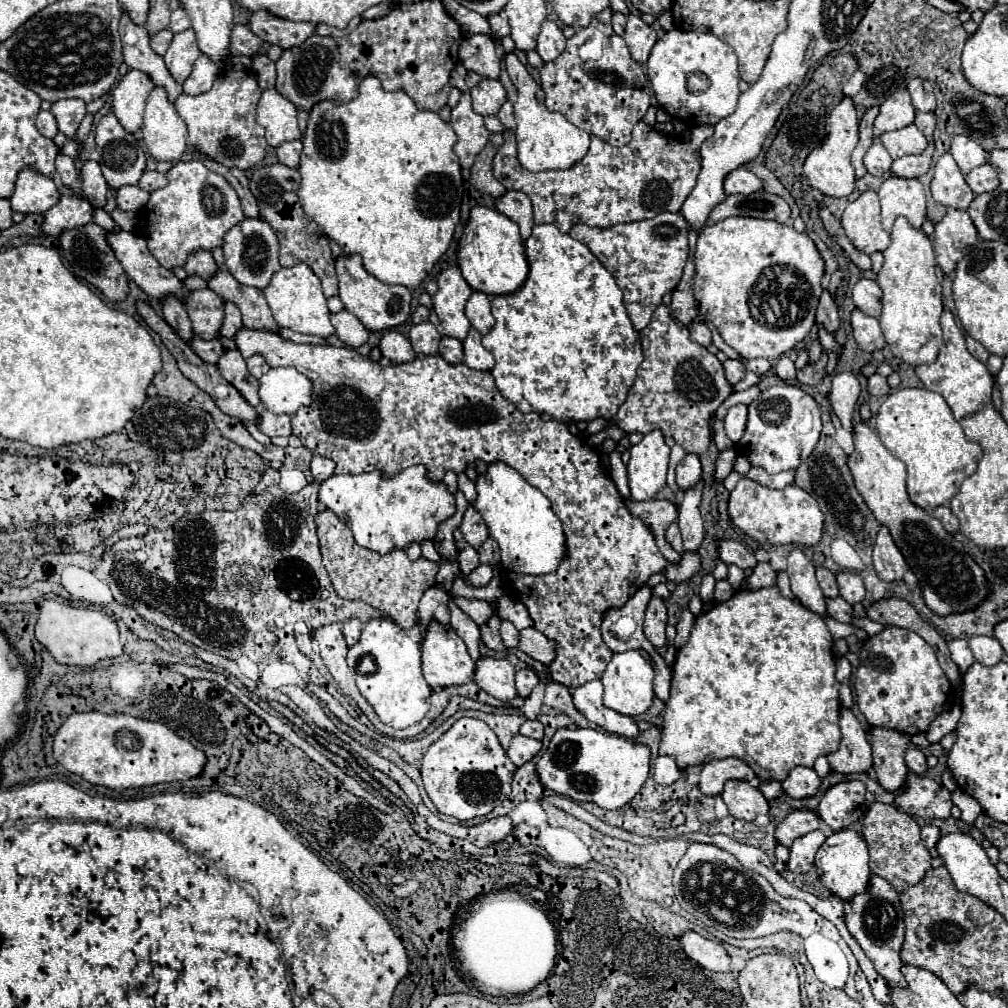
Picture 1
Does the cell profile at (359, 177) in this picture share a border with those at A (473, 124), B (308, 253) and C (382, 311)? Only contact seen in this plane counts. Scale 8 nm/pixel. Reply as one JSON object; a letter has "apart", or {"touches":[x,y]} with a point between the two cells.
{"A":{"touches":[454,143]},"B":{"touches":[305,211]},"C":{"touches":[374,275]}}

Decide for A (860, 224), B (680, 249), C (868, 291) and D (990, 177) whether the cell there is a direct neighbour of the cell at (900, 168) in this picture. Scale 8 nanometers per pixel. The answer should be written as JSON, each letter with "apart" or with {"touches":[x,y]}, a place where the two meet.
{"A":"apart","B":"apart","C":"apart","D":"apart"}

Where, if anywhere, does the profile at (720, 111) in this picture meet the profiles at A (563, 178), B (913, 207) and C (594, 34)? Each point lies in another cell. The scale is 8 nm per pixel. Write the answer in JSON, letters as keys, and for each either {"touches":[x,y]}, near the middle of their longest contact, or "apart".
{"A":{"touches":[701,124]},"B":"apart","C":{"touches":[649,81]}}

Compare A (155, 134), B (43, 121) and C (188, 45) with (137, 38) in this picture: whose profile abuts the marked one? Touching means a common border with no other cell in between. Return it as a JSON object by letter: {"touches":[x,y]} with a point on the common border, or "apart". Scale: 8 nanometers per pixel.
{"A":{"touches":[166,92]},"B":"apart","C":{"touches":[169,71]}}

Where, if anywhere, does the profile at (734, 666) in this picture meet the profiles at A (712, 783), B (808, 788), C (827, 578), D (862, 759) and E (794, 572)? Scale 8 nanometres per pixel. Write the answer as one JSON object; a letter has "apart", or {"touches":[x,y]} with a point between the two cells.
{"A":{"touches":[739,759]},"B":{"touches":[794,767]},"C":"apart","D":{"touches":[840,732]},"E":{"touches":[810,610]}}

